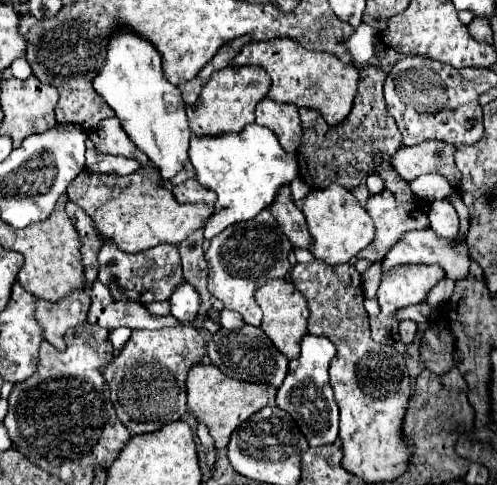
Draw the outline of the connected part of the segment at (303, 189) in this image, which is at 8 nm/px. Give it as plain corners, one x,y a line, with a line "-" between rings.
300,177
296,178
296,180
293,180
290,183
291,196
293,201
300,201
308,195
311,188
305,185
307,185
306,182
304,182
304,180
302,180

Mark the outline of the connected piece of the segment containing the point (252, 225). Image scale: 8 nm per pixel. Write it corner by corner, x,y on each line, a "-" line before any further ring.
262,210
250,222
238,222
228,226
218,236
210,240
210,248
206,252
208,264
208,292
222,300
226,310
240,312
250,326
260,326
262,312
254,302
254,290
258,280
252,276
280,276
284,278
290,270
288,252
292,250
290,240
280,230
278,222
270,214
270,210

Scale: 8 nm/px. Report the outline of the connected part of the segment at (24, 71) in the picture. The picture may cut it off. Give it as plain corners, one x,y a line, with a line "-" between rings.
14,60
12,66
10,66
10,72
12,72
12,76
18,78
18,80
26,80
28,76
32,76
30,66
28,66
26,60

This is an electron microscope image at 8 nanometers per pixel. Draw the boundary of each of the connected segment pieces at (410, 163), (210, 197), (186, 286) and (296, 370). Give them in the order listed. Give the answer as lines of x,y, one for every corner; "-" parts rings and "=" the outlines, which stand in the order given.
428,140
428,142
414,146
414,148
402,146
394,154
392,166
406,182
410,182
410,180
414,180
426,172
438,172
452,186
458,186
460,172
456,170
454,154
448,146
452,146
452,144
440,142
440,140
=
194,178
174,186
172,192
174,192
174,198
180,204
198,204
198,202
204,202
206,206
214,206
216,204
216,194
212,190
206,190
204,186
200,186
=
184,278
172,292
170,296
170,306
172,306
172,316
176,316
178,320
184,322
192,322
198,316
202,298
198,294
198,290
=
306,334
302,338
300,356
290,360
288,376
284,384
278,388
276,404
298,422
310,446
334,444
338,440
338,406
334,402
334,394
328,384
328,364
334,358
334,354
336,348
326,336

